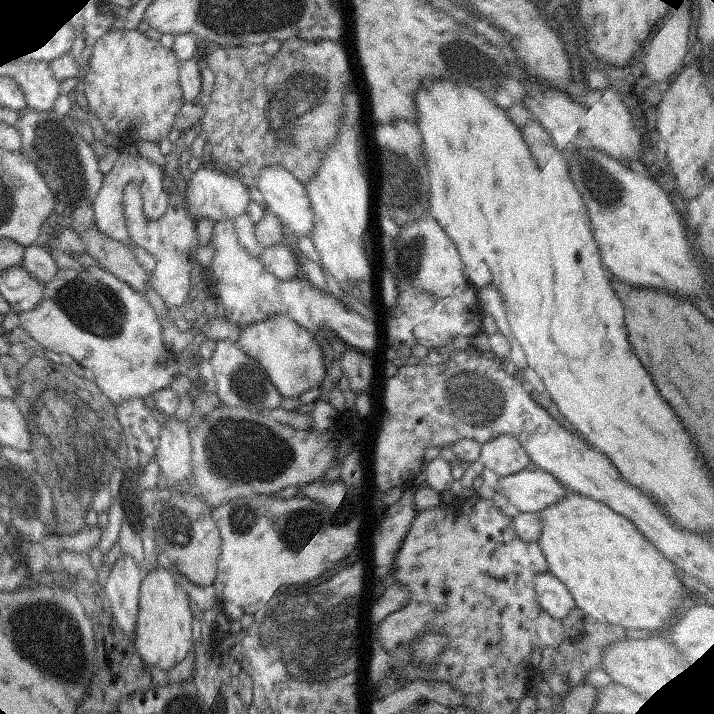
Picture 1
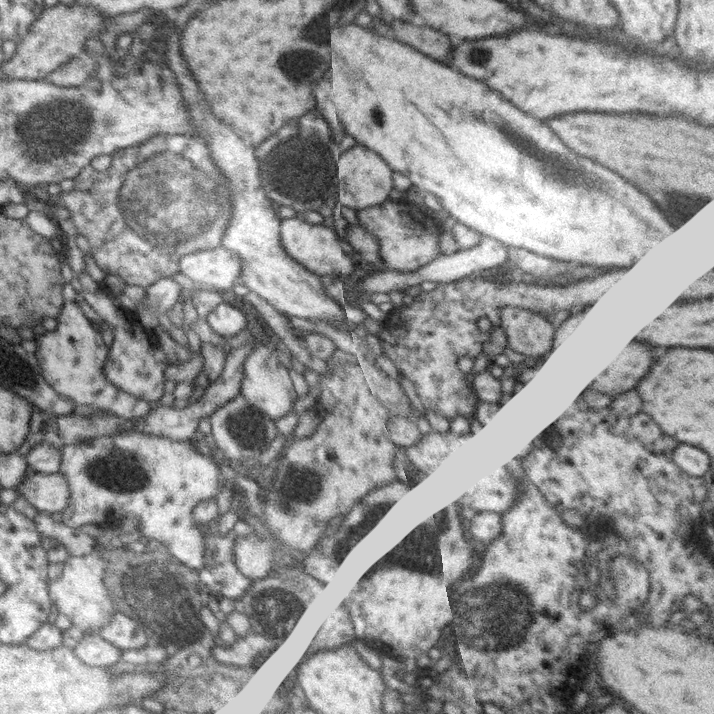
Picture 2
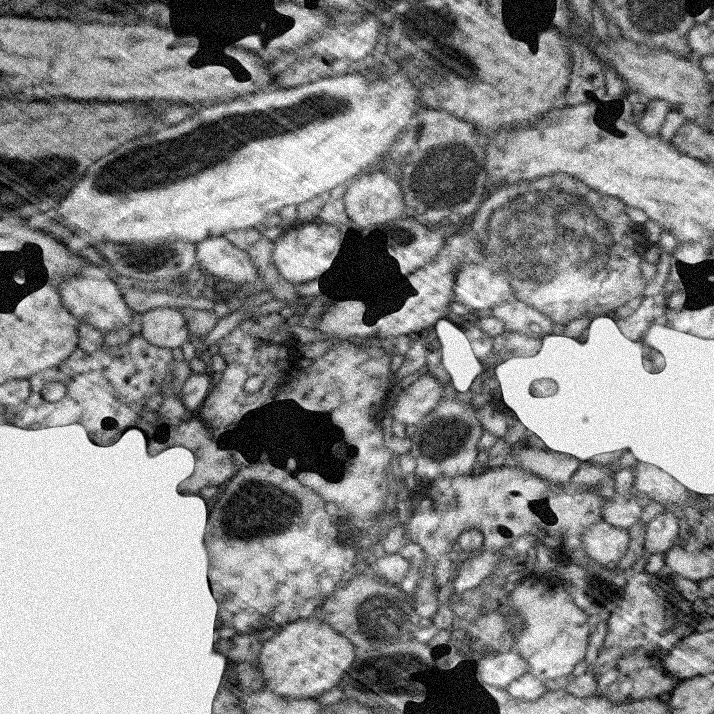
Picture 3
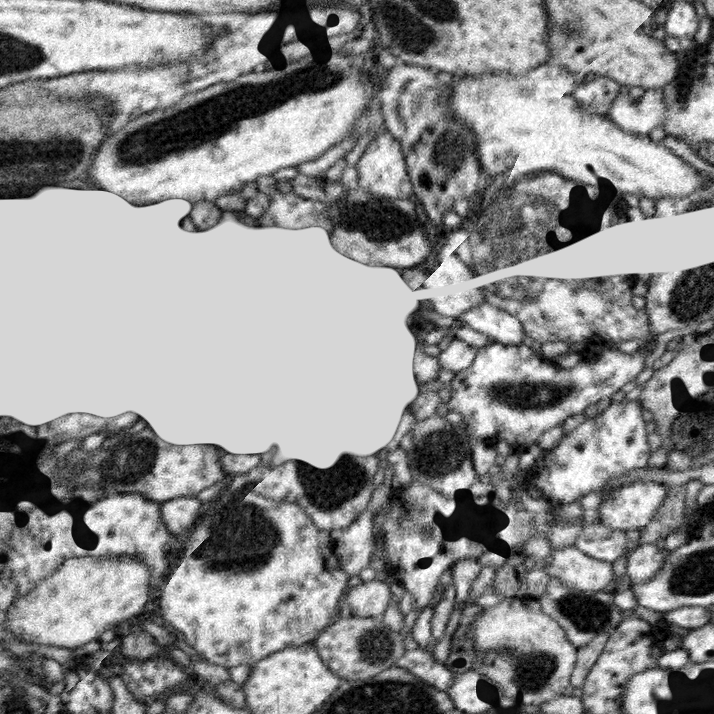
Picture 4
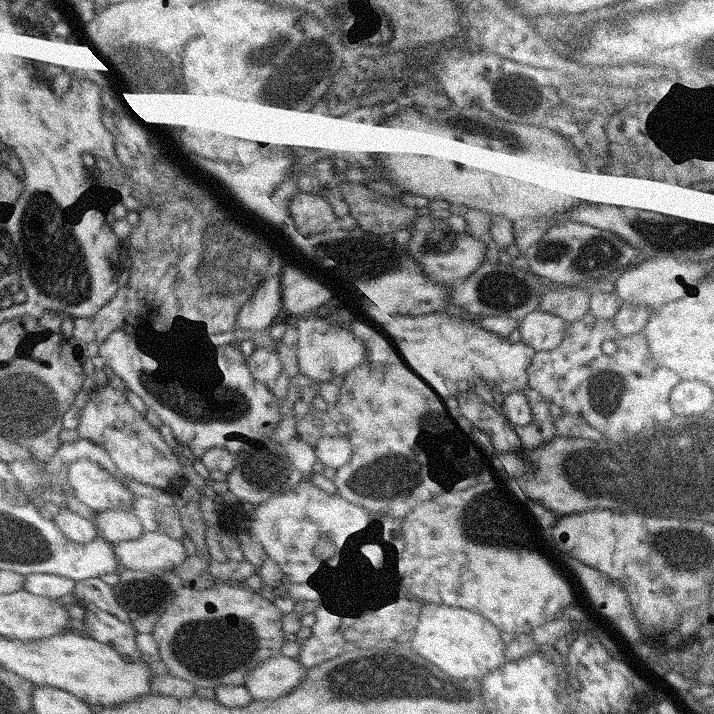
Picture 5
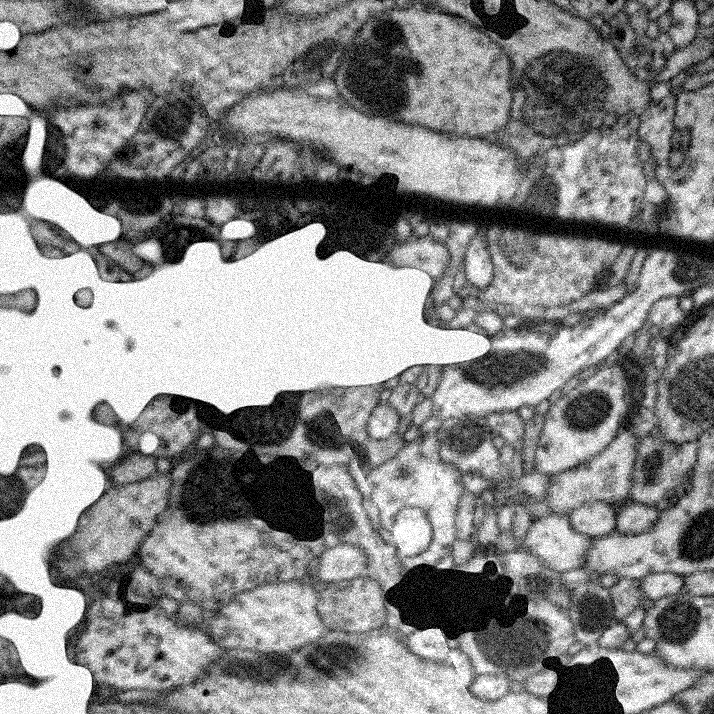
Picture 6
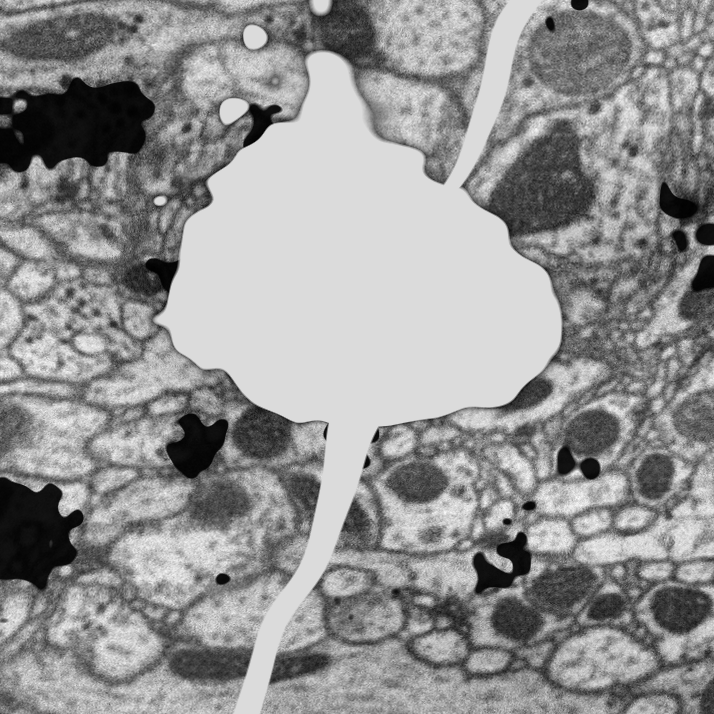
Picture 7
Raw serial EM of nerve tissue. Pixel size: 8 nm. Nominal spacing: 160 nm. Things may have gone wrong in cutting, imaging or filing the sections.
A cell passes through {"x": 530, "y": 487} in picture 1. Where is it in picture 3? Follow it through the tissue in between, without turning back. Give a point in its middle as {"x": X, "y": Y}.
{"x": 99, "y": 304}

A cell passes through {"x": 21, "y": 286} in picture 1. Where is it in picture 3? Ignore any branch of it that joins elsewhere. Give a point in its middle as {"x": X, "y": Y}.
{"x": 605, "y": 544}

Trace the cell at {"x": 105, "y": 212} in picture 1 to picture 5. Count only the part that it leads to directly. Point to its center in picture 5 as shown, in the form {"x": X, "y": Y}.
{"x": 137, "y": 449}

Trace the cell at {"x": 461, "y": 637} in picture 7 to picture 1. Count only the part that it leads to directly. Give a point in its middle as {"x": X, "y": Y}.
{"x": 2, "y": 421}

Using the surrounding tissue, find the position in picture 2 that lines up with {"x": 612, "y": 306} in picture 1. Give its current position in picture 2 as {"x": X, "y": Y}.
{"x": 537, "y": 137}

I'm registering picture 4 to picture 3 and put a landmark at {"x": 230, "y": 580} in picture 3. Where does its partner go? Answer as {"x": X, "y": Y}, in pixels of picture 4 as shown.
{"x": 224, "y": 613}

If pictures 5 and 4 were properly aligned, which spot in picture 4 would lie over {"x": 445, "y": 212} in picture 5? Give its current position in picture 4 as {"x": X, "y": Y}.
{"x": 268, "y": 173}

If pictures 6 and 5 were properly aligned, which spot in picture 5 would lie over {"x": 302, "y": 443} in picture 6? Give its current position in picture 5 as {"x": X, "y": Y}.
{"x": 421, "y": 481}

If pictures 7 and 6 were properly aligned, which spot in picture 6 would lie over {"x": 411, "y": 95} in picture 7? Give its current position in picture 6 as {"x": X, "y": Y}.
{"x": 430, "y": 148}

